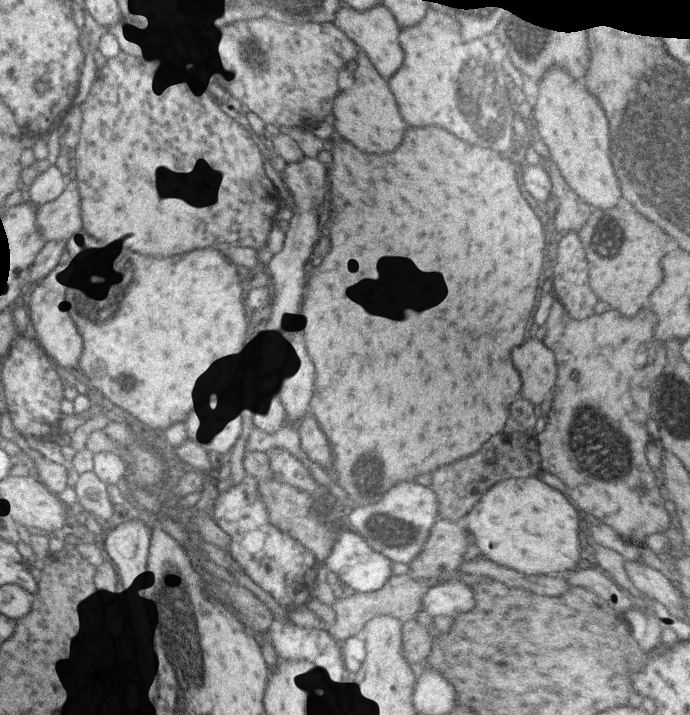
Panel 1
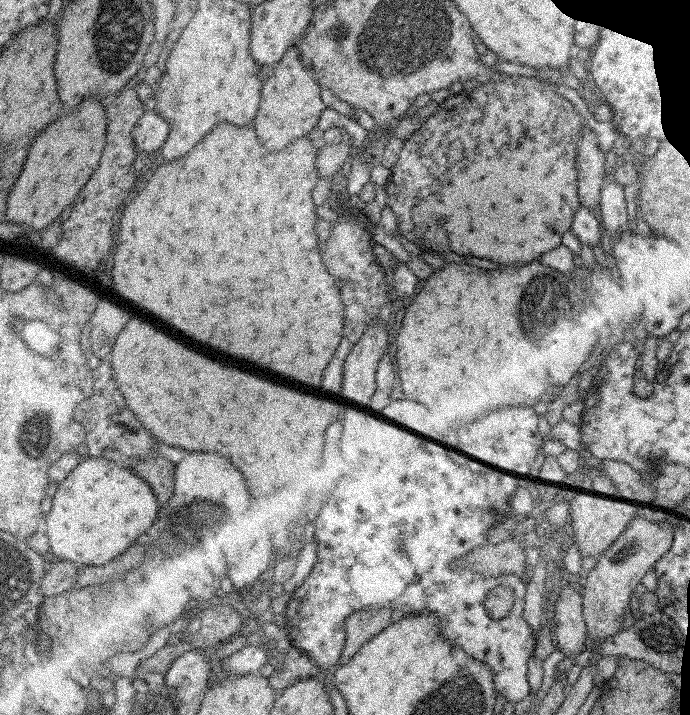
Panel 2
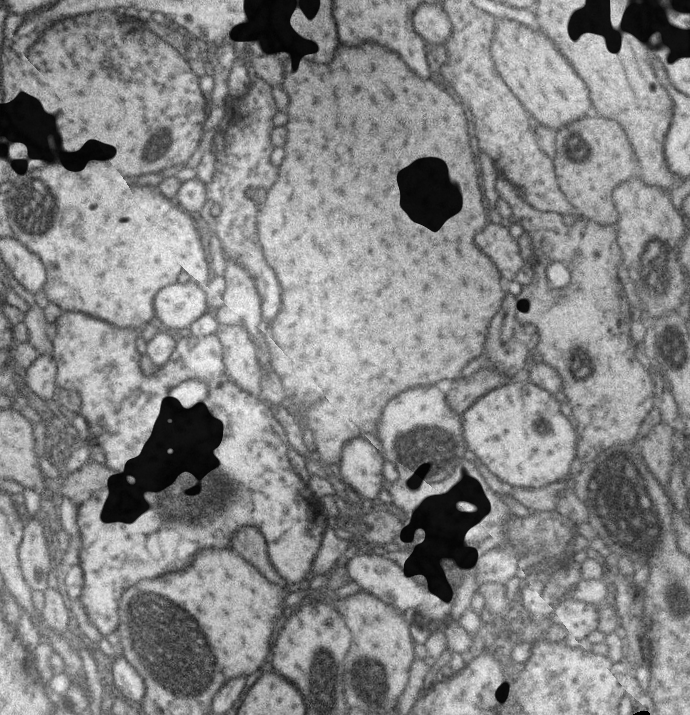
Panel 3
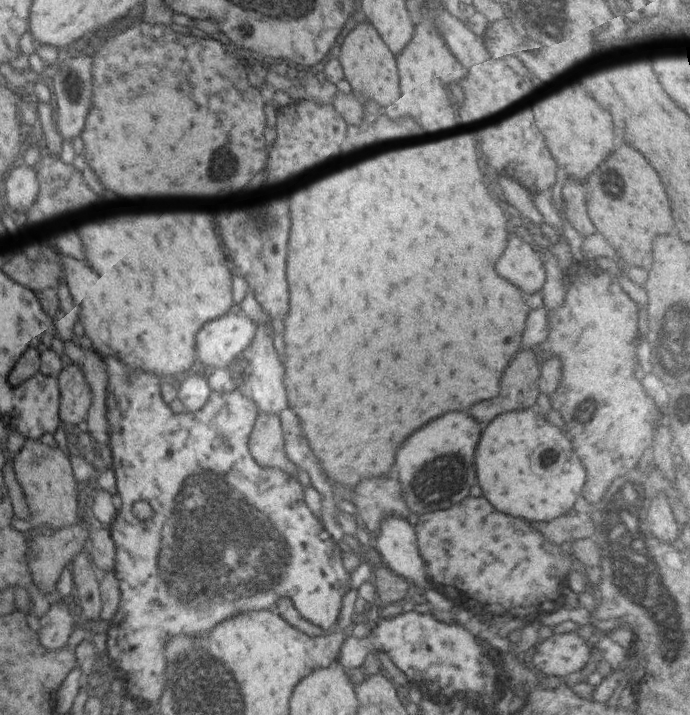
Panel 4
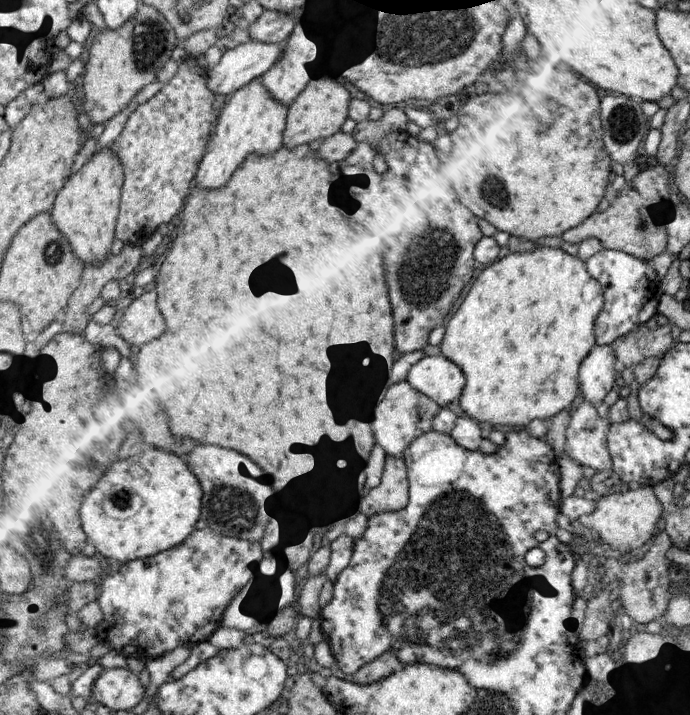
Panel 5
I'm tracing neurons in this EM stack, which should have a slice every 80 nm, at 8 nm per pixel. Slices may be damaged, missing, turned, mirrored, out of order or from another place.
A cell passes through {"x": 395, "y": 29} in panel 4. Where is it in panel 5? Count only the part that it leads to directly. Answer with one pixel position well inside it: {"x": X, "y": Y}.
{"x": 303, "y": 52}

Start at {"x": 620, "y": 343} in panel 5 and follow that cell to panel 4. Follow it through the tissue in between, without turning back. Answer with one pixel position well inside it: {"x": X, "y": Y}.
{"x": 35, "y": 276}

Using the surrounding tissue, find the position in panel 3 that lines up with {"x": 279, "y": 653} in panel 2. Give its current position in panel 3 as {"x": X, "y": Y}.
{"x": 328, "y": 562}

